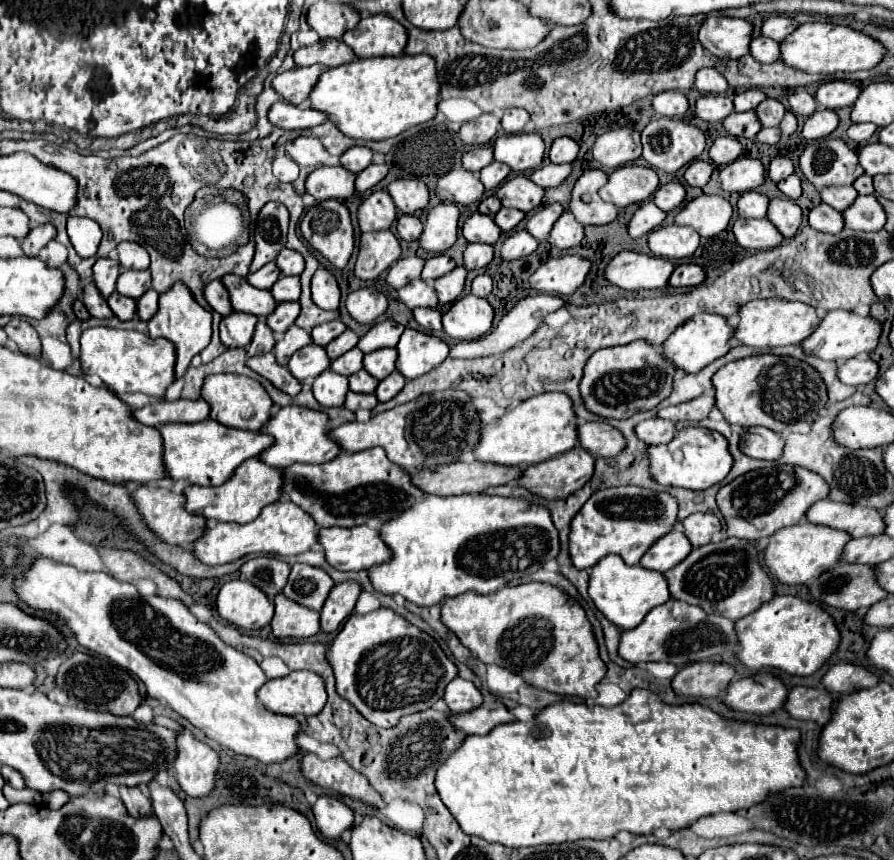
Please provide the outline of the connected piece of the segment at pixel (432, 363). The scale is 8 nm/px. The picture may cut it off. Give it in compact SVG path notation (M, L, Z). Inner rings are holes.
M405 328L397 344L397 352L397 370L407 380L413 380L439 366L449 356L449 346L437 336Z

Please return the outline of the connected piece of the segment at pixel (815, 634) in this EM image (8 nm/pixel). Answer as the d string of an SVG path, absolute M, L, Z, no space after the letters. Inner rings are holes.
M775 596L757 612L735 622L739 636L739 660L753 670L779 668L789 674L809 676L817 672L837 650L841 636L839 630L823 608L797 596Z

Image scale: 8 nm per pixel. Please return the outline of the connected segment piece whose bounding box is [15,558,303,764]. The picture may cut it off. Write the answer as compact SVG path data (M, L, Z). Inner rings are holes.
M39 558L27 572L19 574L15 578L15 592L31 608L55 612L59 618L67 620L67 626L77 634L81 646L89 648L96 656L107 656L111 662L133 672L145 684L151 698L165 700L179 716L235 754L251 756L271 764L283 762L299 752L297 732L301 732L303 724L297 718L275 714L263 708L257 698L257 690L267 682L267 676L259 664L251 656L225 644L215 634L215 630L199 622L181 600L161 596L143 598L133 584L117 582L107 572L81 572L75 566L51 558Z

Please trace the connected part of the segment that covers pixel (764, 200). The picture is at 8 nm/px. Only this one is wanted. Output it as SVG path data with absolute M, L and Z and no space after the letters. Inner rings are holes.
M755 190L741 194L737 202L741 218L763 218L767 214L767 206L769 206L769 198Z

